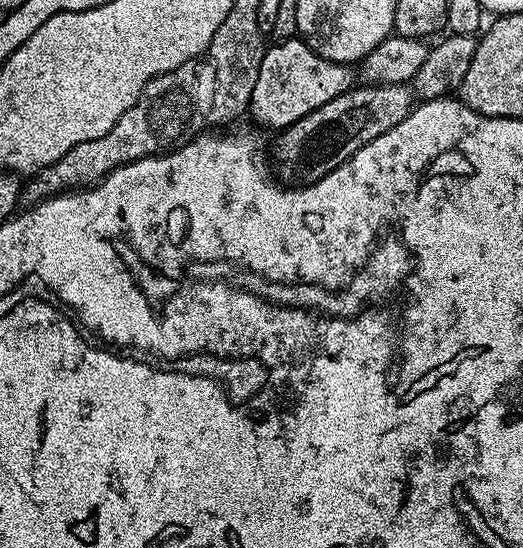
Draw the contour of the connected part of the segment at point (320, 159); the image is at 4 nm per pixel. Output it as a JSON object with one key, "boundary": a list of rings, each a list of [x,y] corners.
{"boundary":[[[408,84],[353,86],[338,98],[326,102],[326,106],[318,106],[318,110],[306,114],[306,118],[298,118],[298,122],[289,128],[279,129],[277,136],[280,137],[270,148],[275,175],[288,186],[318,182],[326,178],[330,170],[338,170],[342,162],[358,154],[362,146],[386,134],[386,130],[394,130],[402,118],[412,113],[413,107],[414,93]]]}

